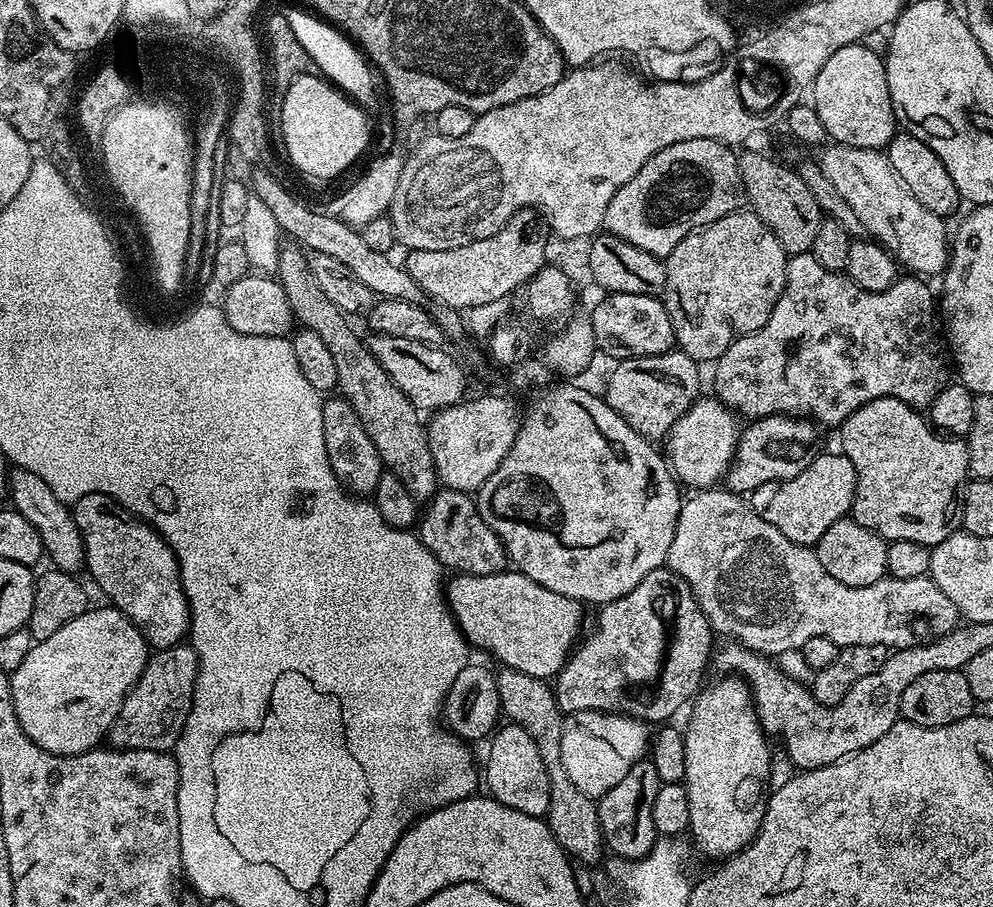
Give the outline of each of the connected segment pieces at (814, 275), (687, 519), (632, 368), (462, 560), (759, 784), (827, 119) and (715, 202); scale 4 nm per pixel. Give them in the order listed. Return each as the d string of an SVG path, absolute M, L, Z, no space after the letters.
M803 252L797 256L792 256L786 266L786 286L782 290L782 294L778 298L774 310L770 314L766 326L762 326L757 332L749 336L739 336L739 338L720 355L720 359L715 361L715 399L721 400L726 407L731 408L733 412L739 414L741 417L748 416L747 419L749 421L761 420L763 416L786 415L797 418L807 418L817 425L823 426L823 424L825 424L828 428L833 427L832 429L843 424L846 418L850 418L850 414L854 414L854 410L866 406L866 402L874 402L878 398L886 398L887 396L898 398L917 410L927 409L934 402L936 395L944 389L944 385L949 383L950 364L946 359L946 352L942 347L941 337L940 340L936 337L936 328L938 332L937 301L936 304L932 301L932 292L924 285L927 283L925 283L923 279L908 279L912 280L898 278L886 290L871 292L870 290L862 290L862 286L855 284L847 274L826 270L826 266L822 266L822 262L818 262L818 258L813 256L811 252Z
M720 486L696 490L691 495L692 497L689 500L687 497L680 505L678 526L674 526L674 542L670 542L667 567L671 568L674 574L681 576L690 586L694 598L700 604L701 610L706 614L712 631L717 637L728 636L724 638L738 643L744 648L749 648L752 652L758 652L761 656L769 658L777 658L784 651L800 649L806 642L810 642L810 638L830 638L830 642L839 644L841 648L846 646L874 646L875 644L886 646L889 650L912 648L918 643L918 636L915 636L912 630L916 626L916 619L925 618L924 622L928 626L935 624L937 628L935 631L940 634L954 631L961 623L962 617L954 606L954 602L950 602L950 598L946 598L946 594L942 594L942 590L938 590L936 583L928 576L923 576L922 578L894 578L893 576L888 576L885 579L874 582L874 586L846 586L842 582L838 582L838 578L833 578L831 574L826 574L822 562L818 562L815 551L811 547L802 544L792 544L790 538L786 538L786 534L782 534L782 530L770 526L770 522L762 522L762 518L758 518L758 514L754 514L751 503L743 495L729 492Z
M673 350L654 354L653 356L633 356L630 360L621 360L615 365L616 369L608 376L608 405L616 411L639 436L645 436L653 442L667 437L668 431L686 414L686 410L701 395L700 372L697 361L692 360L685 352Z
M441 487L418 520L420 541L438 558L438 562L451 571L466 576L485 576L505 571L506 557L498 534L486 522L482 522L476 501L469 493Z
M724 676L708 687L693 699L692 714L684 726L686 772L682 783L690 803L690 837L704 855L725 860L740 852L761 826L770 750L747 683L741 677Z
M857 42L850 46L842 46L842 50L830 54L830 58L826 58L822 70L812 84L810 100L817 110L818 118L822 120L829 141L846 146L858 146L866 150L884 150L896 135L898 125L890 102L884 60L881 53L879 56L874 49L867 48L866 45L867 43Z
M694 138L666 146L654 154L654 158L610 198L603 231L638 246L638 250L666 258L682 238L737 211L744 199L737 153L716 140Z

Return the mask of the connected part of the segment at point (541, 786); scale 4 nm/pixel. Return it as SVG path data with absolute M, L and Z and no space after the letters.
M508 722L497 727L488 746L488 761L484 768L482 764L482 784L483 787L484 784L488 787L485 788L487 795L502 802L502 806L522 810L522 814L547 817L550 780L546 774L546 766L542 766L542 758L538 755L538 746L534 746L534 738L530 738L530 734L522 730L522 726Z

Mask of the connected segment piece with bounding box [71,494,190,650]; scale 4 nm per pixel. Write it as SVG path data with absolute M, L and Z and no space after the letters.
M86 494L71 505L82 534L84 564L92 580L109 596L111 607L140 625L153 649L172 648L190 632L188 599L180 581L180 564L172 547L155 528L135 517L106 494Z

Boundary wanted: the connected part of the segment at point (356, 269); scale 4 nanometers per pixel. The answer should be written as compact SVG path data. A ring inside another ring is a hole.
M274 180L270 184L270 192L265 193L265 202L280 227L281 233L285 237L290 236L300 248L307 250L316 256L334 258L342 262L354 273L365 286L370 286L370 290L377 297L385 300L409 300L412 304L423 305L426 297L424 291L410 278L407 267L395 264L389 253L370 250L366 246L366 241L360 237L359 231L349 224L343 224L336 216L331 216L327 210L315 212L308 204L303 204L296 196L291 196L278 181Z

